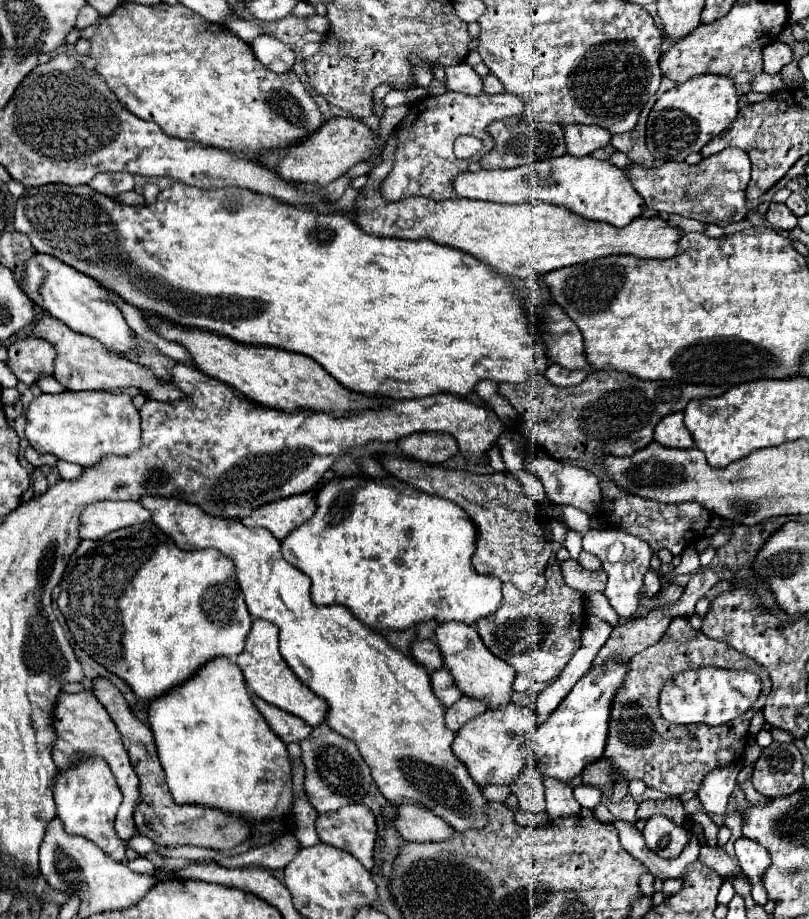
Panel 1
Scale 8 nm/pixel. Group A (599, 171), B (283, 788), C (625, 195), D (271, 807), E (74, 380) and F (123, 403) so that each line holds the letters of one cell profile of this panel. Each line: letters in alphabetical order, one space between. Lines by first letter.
A C
B D
E
F

